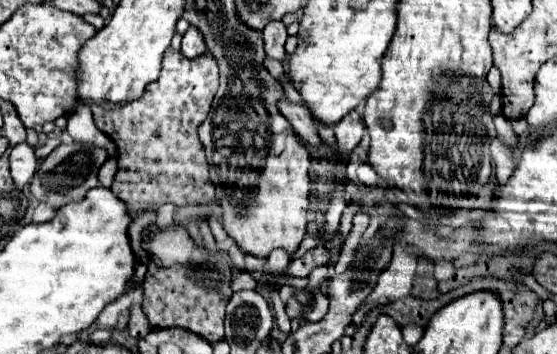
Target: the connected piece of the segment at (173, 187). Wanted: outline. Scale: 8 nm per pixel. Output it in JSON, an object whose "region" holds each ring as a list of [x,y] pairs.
{"region":[[[168,47],[160,79],[138,101],[114,109],[112,115],[106,115],[104,107],[92,107],[96,127],[112,137],[120,161],[112,193],[126,203],[132,217],[164,203],[196,205],[216,201],[216,187],[208,179],[206,155],[198,141],[198,127],[206,119],[216,91],[218,63],[212,53],[206,51],[196,59],[186,59]]]}

